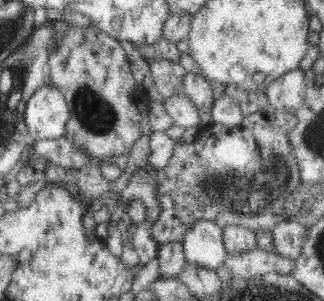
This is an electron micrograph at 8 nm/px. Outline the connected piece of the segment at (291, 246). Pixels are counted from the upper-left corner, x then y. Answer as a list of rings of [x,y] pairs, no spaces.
[[[281,220],[271,229],[274,252],[293,261],[301,255],[308,227],[295,221]]]

